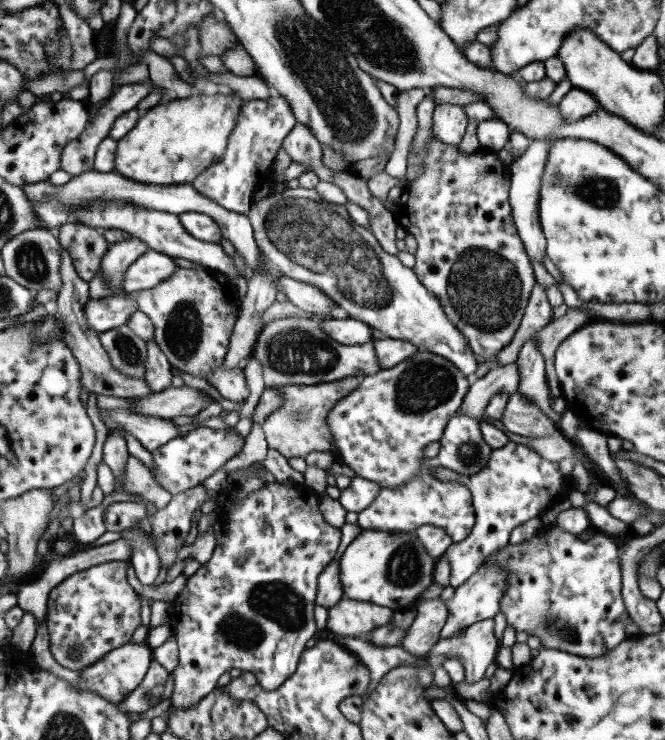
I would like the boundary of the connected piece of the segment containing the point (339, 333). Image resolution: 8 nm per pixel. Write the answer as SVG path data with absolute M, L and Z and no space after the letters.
M346 315L322 319L320 325L331 339L344 345L373 341L372 328L368 324Z

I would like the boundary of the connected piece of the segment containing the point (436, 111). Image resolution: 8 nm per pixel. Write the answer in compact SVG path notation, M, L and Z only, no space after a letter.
M437 103L432 112L432 135L448 145L456 145L462 138L467 115L458 104Z

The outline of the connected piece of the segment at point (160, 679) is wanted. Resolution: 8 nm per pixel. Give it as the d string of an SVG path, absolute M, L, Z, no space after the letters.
M152 661L142 681L133 688L133 692L129 692L126 698L120 701L121 709L125 713L141 714L147 708L159 704L168 673L159 663Z

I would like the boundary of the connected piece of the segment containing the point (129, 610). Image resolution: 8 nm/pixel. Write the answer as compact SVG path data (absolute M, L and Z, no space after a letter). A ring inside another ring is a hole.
M110 561L75 571L49 591L45 599L49 651L63 668L87 668L110 650L127 643L133 630L141 625L140 600L127 583L126 563ZM71 649L79 649L77 658L69 656Z

